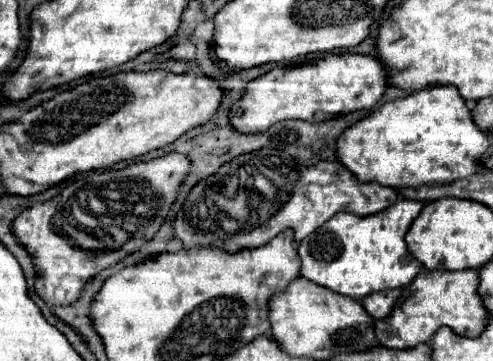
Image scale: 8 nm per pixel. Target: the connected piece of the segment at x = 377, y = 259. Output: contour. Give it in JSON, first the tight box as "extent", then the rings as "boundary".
{"extent":[298,200,420,300],"boundary":[[[398,200],[392,208],[366,218],[350,212],[338,212],[300,242],[298,256],[302,262],[302,276],[354,300],[362,300],[372,292],[410,284],[420,270],[420,262],[416,262],[408,252],[404,236],[420,210],[420,202]]]}

